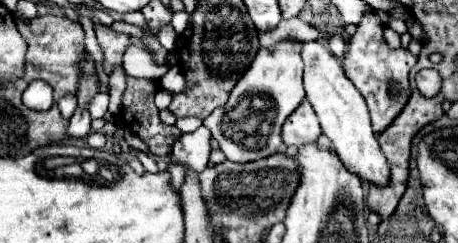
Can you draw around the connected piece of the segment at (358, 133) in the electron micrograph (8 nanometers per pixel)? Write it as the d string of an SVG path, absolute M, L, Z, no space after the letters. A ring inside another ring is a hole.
M309 40L309 42L299 42L301 44L301 58L305 64L303 72L303 86L305 86L305 98L311 102L323 134L333 142L333 150L339 154L341 162L345 168L359 178L365 178L371 184L383 186L389 182L389 164L379 150L377 136L371 128L369 120L369 110L359 94L359 90L345 78L345 72L339 64L339 60L325 48L323 40Z

